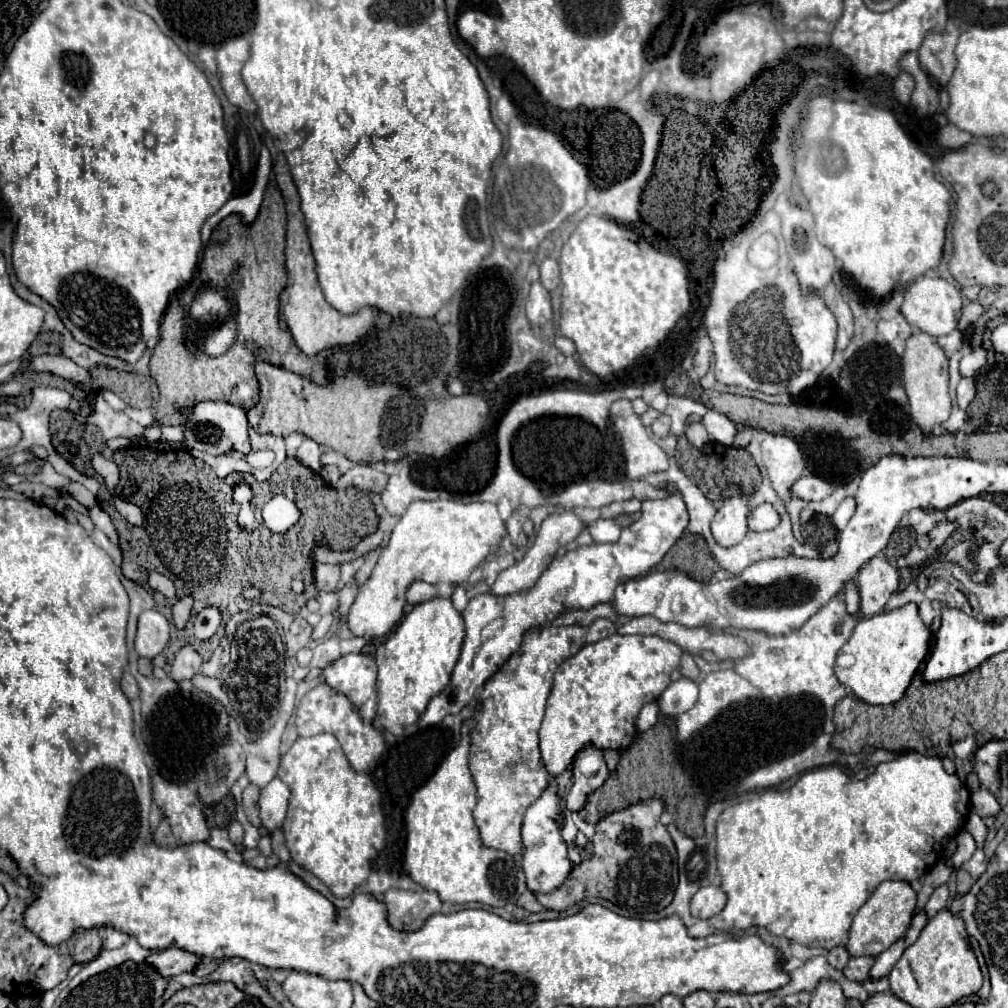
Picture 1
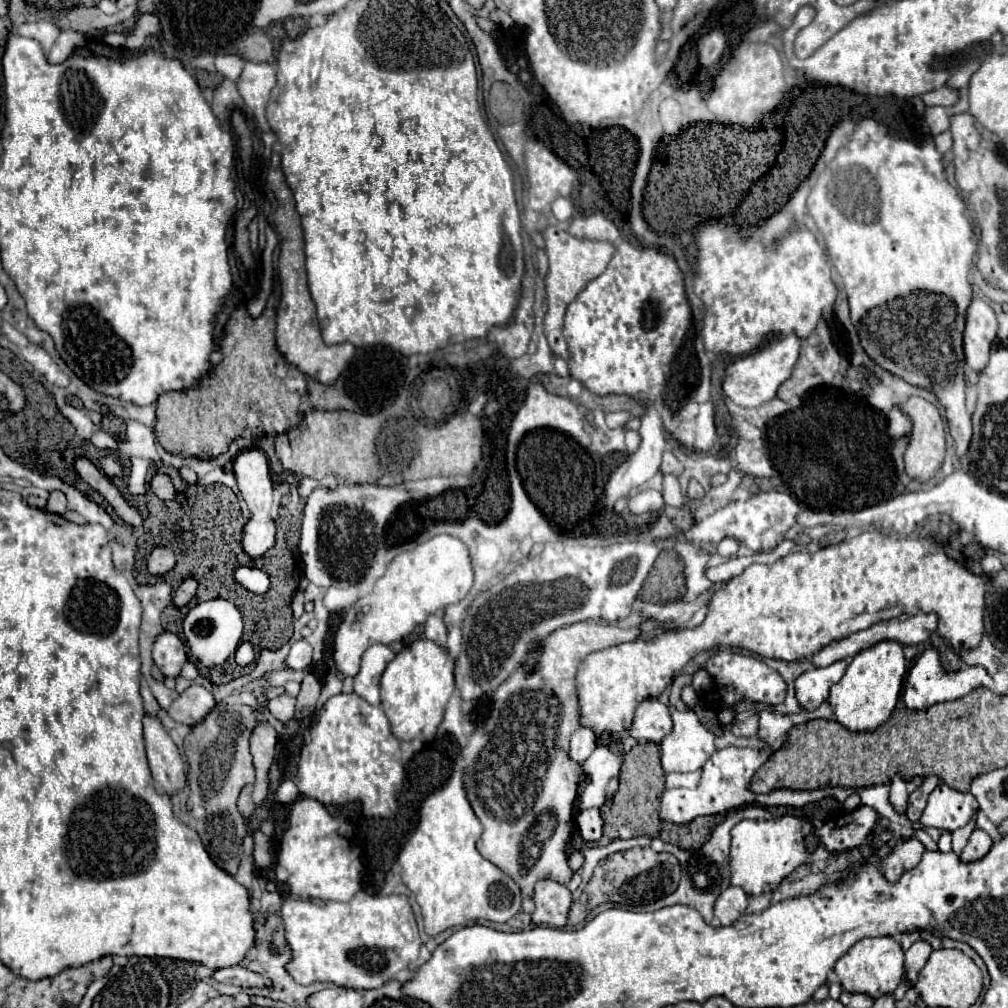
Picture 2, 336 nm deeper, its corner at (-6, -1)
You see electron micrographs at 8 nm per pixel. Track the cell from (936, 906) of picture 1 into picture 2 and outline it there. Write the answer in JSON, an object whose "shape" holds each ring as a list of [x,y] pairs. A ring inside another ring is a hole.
{"shape":[[[916,941],[904,955],[904,979],[908,987],[914,987],[914,981],[920,973],[920,969],[926,965],[926,959],[930,957],[932,949],[926,941]]]}

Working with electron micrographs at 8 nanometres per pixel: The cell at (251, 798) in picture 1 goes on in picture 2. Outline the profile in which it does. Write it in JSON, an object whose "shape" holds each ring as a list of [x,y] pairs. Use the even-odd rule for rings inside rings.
{"shape":[[[240,795],[238,797],[238,811],[242,813],[242,817],[250,817],[254,813],[254,803],[252,803],[252,795]]]}

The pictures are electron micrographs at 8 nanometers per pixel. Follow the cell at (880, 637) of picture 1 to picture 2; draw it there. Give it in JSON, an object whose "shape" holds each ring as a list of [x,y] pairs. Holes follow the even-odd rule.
{"shape":[[[880,641],[874,647],[860,651],[846,667],[840,683],[830,689],[828,701],[834,709],[834,719],[846,729],[858,733],[866,733],[882,725],[898,703],[906,669],[908,665],[902,653],[902,645],[896,641]]]}

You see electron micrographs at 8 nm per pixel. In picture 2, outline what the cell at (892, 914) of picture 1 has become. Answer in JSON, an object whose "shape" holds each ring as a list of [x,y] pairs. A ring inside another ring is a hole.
{"shape":[[[876,937],[858,941],[842,959],[838,959],[834,973],[840,979],[840,985],[848,993],[866,993],[872,999],[894,993],[904,975],[904,951],[894,937]]]}

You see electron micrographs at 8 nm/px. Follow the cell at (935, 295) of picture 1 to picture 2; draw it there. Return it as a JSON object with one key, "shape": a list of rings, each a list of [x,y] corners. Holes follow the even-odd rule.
{"shape":[[[974,299],[966,315],[964,331],[964,353],[970,369],[978,373],[984,371],[984,367],[988,365],[988,357],[994,349],[996,331],[998,321],[992,307],[982,299]]]}

